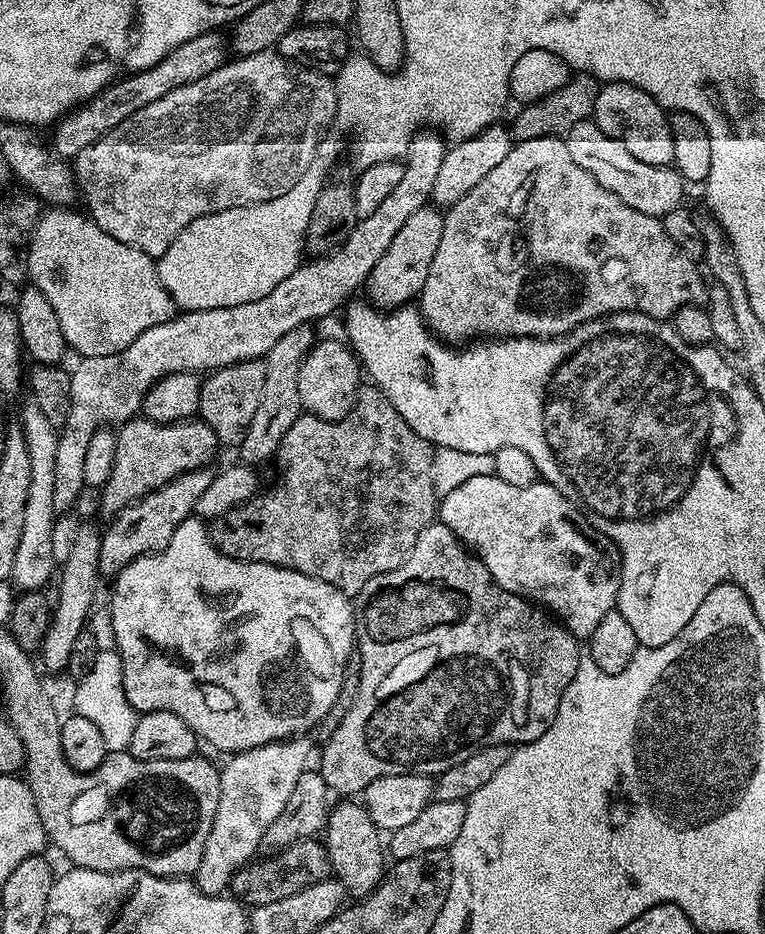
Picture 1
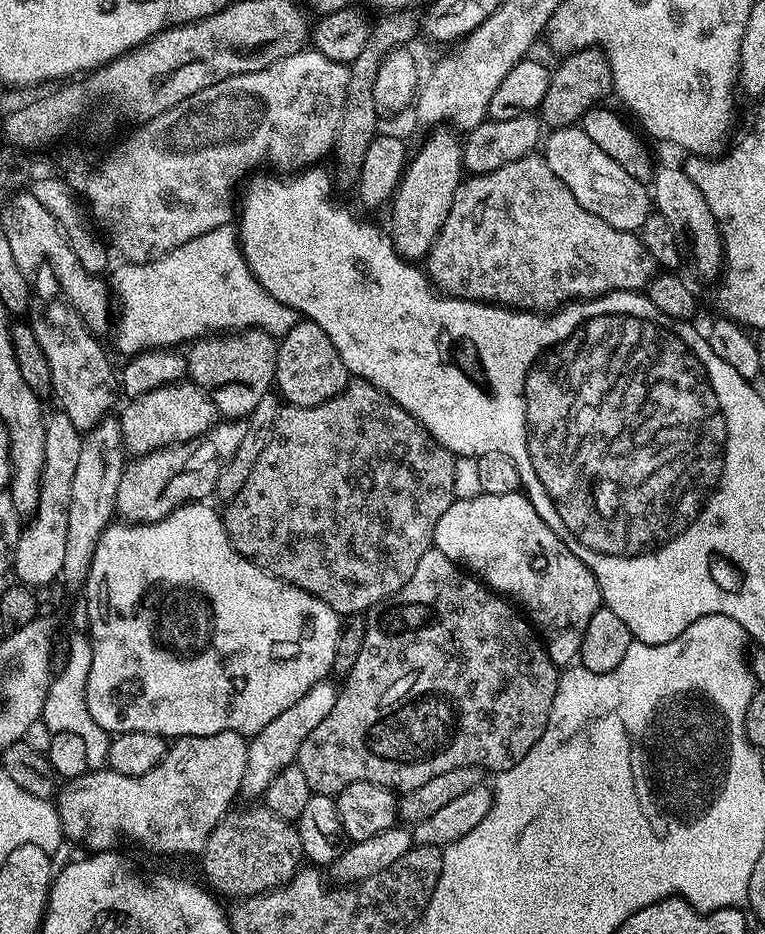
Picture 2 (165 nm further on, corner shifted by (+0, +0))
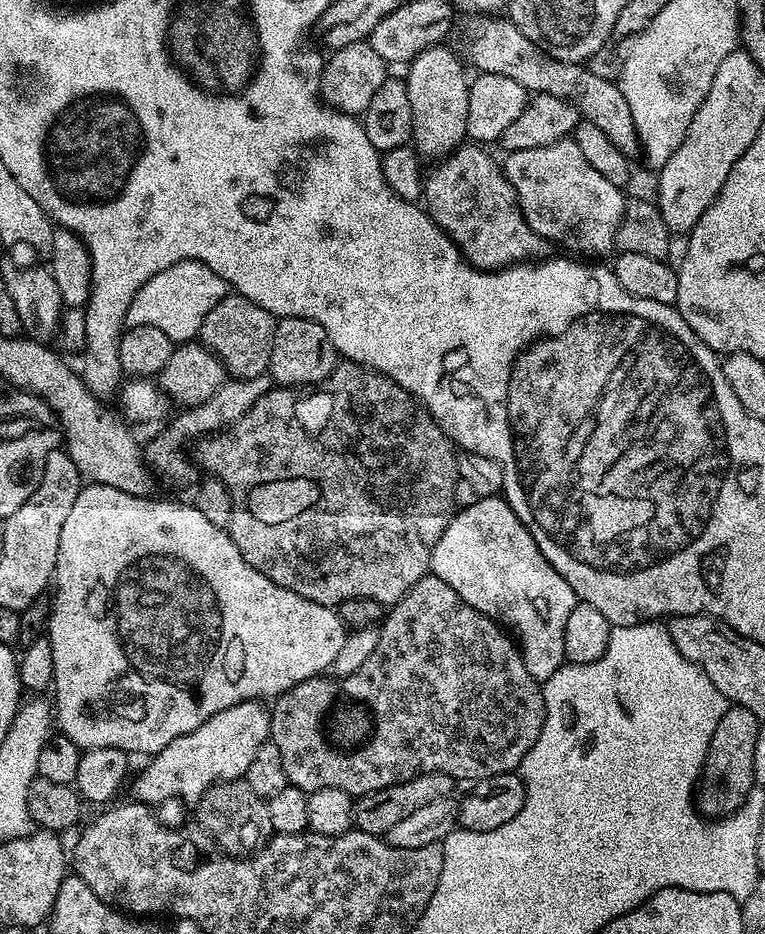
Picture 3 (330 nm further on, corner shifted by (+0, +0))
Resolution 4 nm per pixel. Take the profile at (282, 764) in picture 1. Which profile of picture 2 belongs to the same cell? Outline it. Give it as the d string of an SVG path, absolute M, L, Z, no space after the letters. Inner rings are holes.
M325 678L314 686L310 686L310 690L306 690L306 694L302 694L298 702L294 702L294 706L282 710L278 718L273 718L267 726L262 726L262 730L258 730L256 735L248 740L246 774L242 774L240 786L240 791L245 797L247 795L256 796L256 798L263 797L264 791L270 786L270 782L274 782L276 775L287 764L295 761L302 742L306 742L306 734L310 734L310 730L314 730L314 726L319 726L326 719L326 714L334 710L338 688L330 681L331 679Z

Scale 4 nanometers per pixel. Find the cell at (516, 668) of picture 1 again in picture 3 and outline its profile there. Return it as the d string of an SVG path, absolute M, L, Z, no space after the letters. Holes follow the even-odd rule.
M429 574L414 582L412 589L397 604L387 609L379 629L380 637L378 646L374 646L374 654L370 654L370 658L366 658L366 662L362 662L362 666L358 666L354 674L343 677L344 693L341 696L341 681L331 675L321 674L306 682L298 682L298 686L283 692L271 705L270 742L278 746L278 751L282 753L282 766L286 766L291 787L310 793L326 786L334 786L338 790L346 790L353 798L359 798L368 792L406 782L427 772L441 772L451 776L456 782L475 782L503 772L516 772L523 765L524 756L531 752L544 725L544 694L541 681L535 680L530 670L526 670L526 662L517 641L501 625L486 614L474 610L474 606L466 606L466 602L462 602L462 598L458 598L458 594L454 594L454 590L450 590L450 586L442 582L442 578Z

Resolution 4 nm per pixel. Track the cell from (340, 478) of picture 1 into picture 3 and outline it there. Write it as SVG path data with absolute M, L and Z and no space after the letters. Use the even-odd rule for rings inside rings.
M344 360L343 362L337 363L335 370L333 370L322 383L312 387L285 388L283 386L274 386L269 392L262 394L262 398L258 398L258 402L254 402L254 406L250 406L250 410L246 410L246 414L242 414L242 418L238 418L238 422L234 422L228 428L219 432L213 432L210 436L197 439L194 444L194 448L195 447L195 463L199 465L199 467L201 464L201 466L208 471L205 473L211 474L215 479L221 480L226 487L234 490L232 493L232 521L228 524L226 532L230 537L230 543L234 546L238 546L242 558L246 558L246 562L250 566L254 566L254 570L258 570L258 574L266 574L268 583L277 584L286 590L294 590L294 594L298 594L302 600L309 600L310 602L321 604L331 609L335 609L342 602L346 602L350 598L374 598L374 602L385 606L397 604L397 602L412 589L414 582L418 582L422 577L429 575L432 566L434 546L438 542L438 538L442 538L446 526L451 522L454 513L457 511L454 490L456 489L458 479L456 470L458 452L452 441L449 440L447 434L436 425L436 419L425 410L424 405L421 404L419 400L414 399L406 390L402 390L402 386L398 386L398 382L386 378L382 373L376 372L372 368L364 368L361 364L356 364L352 360Z

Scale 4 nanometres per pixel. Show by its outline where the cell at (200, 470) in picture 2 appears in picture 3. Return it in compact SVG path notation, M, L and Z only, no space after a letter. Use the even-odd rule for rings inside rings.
M268 374L249 380L225 379L223 386L214 390L214 395L206 398L206 402L202 402L194 408L177 411L177 416L171 417L172 425L162 429L149 444L143 445L144 461L148 463L149 468L159 479L161 476L162 479L169 480L172 484L190 483L189 485L191 485L194 464L189 453L188 456L184 453L184 447L187 446L188 440L190 444L197 438L210 436L213 432L219 432L234 422L238 422L238 418L242 418L242 414L246 414L246 410L250 410L250 406L254 406L254 402L258 402L258 398L262 398L262 394L266 394L273 387L274 381Z

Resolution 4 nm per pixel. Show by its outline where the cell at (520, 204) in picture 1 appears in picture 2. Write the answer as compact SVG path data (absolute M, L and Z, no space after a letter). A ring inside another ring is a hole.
M529 154L518 158L518 162L510 162L493 172L481 172L461 179L458 190L454 190L454 202L450 206L450 214L446 218L446 226L438 234L432 249L426 257L428 279L445 296L456 296L460 300L479 300L482 304L495 304L513 310L556 310L561 306L577 300L587 300L594 296L605 296L608 292L634 292L647 289L649 280L657 271L658 265L646 246L634 232L614 230L602 218L590 214L570 194L568 187L556 177L554 170L544 161L543 155Z

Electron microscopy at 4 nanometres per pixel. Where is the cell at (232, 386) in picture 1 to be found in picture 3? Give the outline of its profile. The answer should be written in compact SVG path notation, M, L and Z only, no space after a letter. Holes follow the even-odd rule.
M229 294L214 306L214 310L204 313L198 340L222 361L224 371L231 379L249 380L268 372L277 323L277 317L270 310L258 306L258 302L250 302L239 294Z

